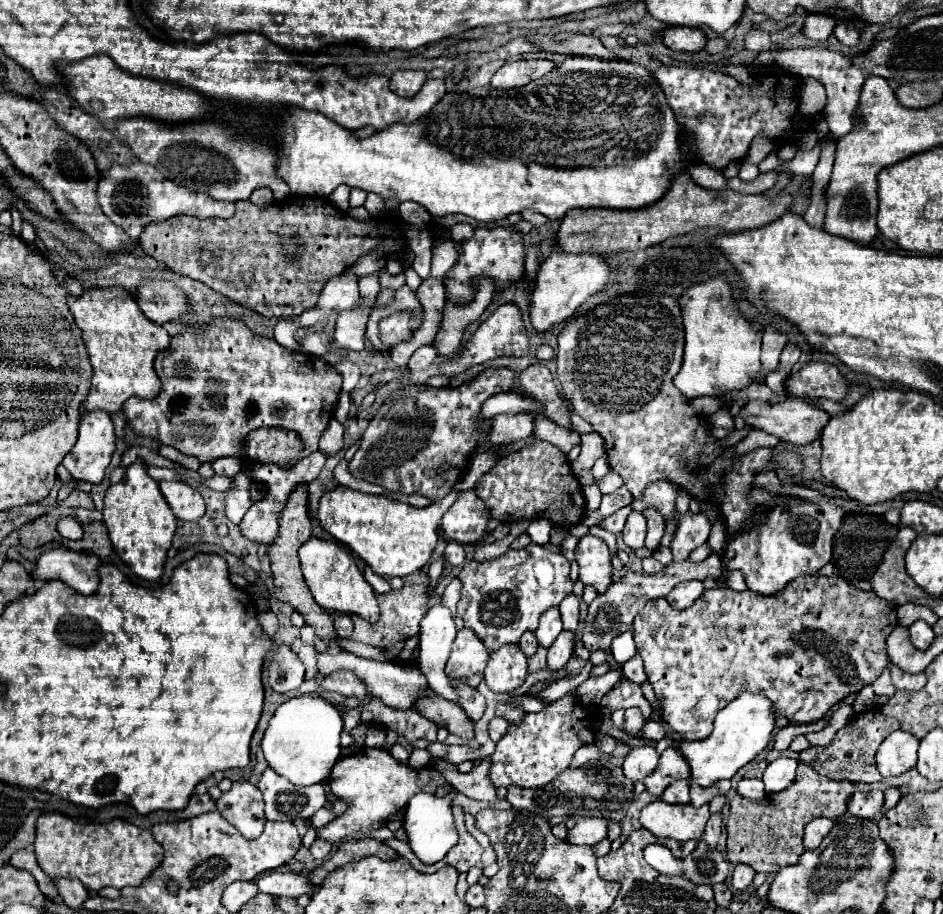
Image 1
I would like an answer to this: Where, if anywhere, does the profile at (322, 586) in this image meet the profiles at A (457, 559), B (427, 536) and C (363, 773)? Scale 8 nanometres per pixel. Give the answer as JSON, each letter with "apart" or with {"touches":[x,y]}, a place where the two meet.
{"A":"apart","B":{"touches":[346,547]},"C":"apart"}

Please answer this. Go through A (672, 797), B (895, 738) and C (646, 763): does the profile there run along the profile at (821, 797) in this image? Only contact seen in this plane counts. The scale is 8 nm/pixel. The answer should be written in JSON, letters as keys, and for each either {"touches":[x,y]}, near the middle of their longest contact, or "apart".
{"A":"apart","B":"apart","C":"apart"}

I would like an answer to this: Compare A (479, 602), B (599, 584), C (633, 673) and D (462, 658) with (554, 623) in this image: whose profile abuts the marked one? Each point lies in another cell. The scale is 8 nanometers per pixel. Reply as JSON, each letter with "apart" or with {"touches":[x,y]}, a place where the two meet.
{"A":{"touches":[543,614]},"B":"apart","C":"apart","D":"apart"}

